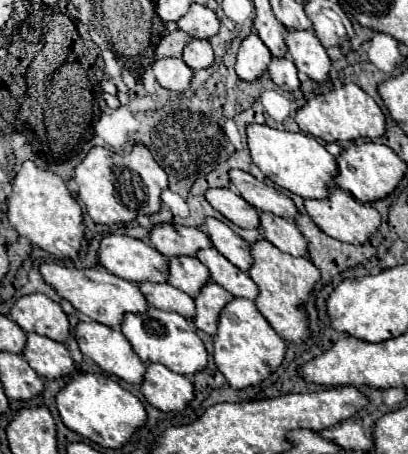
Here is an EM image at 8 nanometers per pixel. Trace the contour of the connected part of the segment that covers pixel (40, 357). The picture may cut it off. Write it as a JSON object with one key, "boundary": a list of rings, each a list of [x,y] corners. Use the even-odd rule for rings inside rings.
{"boundary":[[[37,333],[27,335],[27,347],[23,351],[23,357],[41,377],[47,379],[65,377],[75,369],[69,349],[63,343],[51,341],[49,337]]]}

